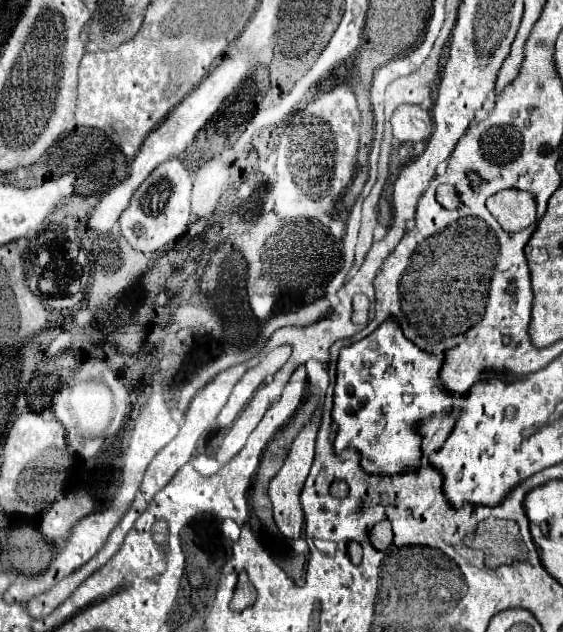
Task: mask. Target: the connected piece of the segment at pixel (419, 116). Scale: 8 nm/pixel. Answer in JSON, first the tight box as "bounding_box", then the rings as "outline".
{"bounding_box":[392,105,434,143],"outline":[[[400,105],[392,115],[392,131],[400,143],[426,141],[434,131],[434,121],[420,105]]]}

